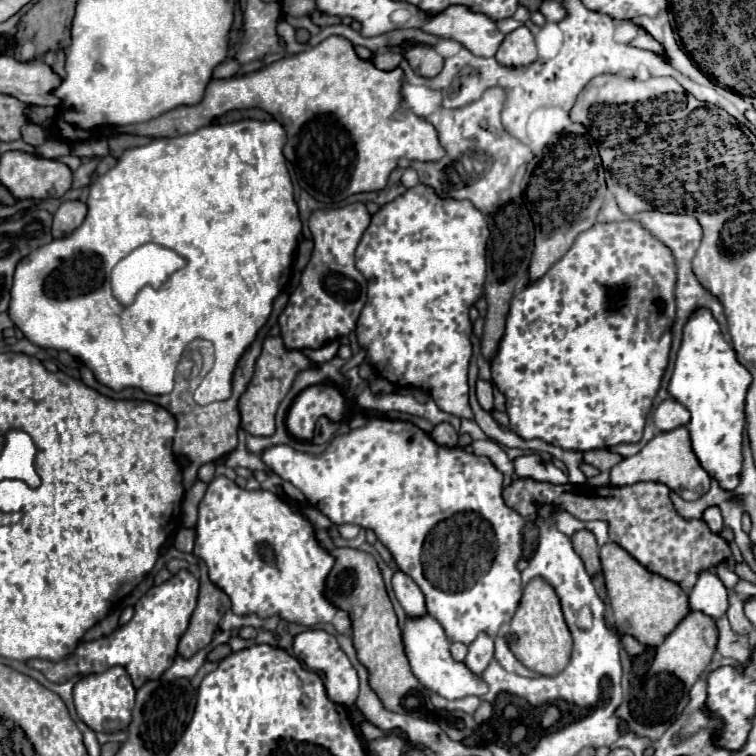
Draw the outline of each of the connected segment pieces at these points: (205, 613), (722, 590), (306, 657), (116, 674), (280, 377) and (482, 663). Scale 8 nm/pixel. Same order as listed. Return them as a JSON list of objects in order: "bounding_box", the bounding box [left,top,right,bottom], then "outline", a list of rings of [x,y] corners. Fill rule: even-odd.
[{"bounding_box":[178,561,230,659],"outline":[[[200,561],[200,595],[198,595],[198,605],[192,613],[190,625],[186,633],[180,639],[178,645],[178,655],[184,659],[190,659],[196,655],[202,647],[206,647],[212,641],[214,629],[218,627],[218,621],[222,615],[230,609],[230,599],[222,589],[218,589],[210,579],[206,565]]]},{"bounding_box":[690,571,728,619],"outline":[[[702,571],[690,591],[690,609],[720,619],[728,609],[728,591],[712,571]]]},{"bounding_box":[292,629,358,707],"outline":[[[306,629],[294,637],[292,649],[294,649],[294,655],[306,667],[310,667],[314,671],[322,671],[326,675],[326,691],[334,703],[348,705],[348,707],[354,705],[354,701],[358,697],[358,675],[356,675],[356,669],[352,667],[352,663],[348,661],[346,653],[340,649],[334,635],[330,635],[322,629]]]},{"bounding_box":[74,667,136,733],"outline":[[[112,667],[104,673],[86,675],[74,685],[74,705],[78,717],[94,731],[112,733],[118,729],[126,729],[134,707],[134,697],[136,697],[136,689],[130,681],[130,675],[122,667]]]},{"bounding_box":[238,337,312,437],"outline":[[[268,337],[264,341],[262,353],[256,361],[254,377],[238,401],[238,409],[240,409],[240,417],[242,417],[242,423],[240,423],[242,429],[248,431],[250,435],[258,435],[258,437],[272,435],[274,433],[274,415],[276,415],[278,403],[282,401],[282,397],[292,387],[296,373],[302,369],[308,369],[310,365],[312,365],[312,361],[306,355],[302,355],[302,351],[286,349],[282,337]]]},{"bounding_box":[466,633,494,675],"outline":[[[480,633],[470,645],[468,645],[468,655],[466,655],[466,667],[476,673],[482,675],[486,671],[486,667],[490,665],[490,661],[494,659],[494,639],[488,637],[486,633]]]}]

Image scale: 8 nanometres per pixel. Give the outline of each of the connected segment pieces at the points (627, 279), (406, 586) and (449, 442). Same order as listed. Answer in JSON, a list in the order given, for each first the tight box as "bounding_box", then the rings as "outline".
[{"bounding_box":[492,219,676,451],"outline":[[[628,219],[618,223],[596,223],[594,227],[582,231],[568,253],[552,265],[552,269],[534,285],[524,287],[516,293],[510,305],[504,337],[498,345],[498,353],[492,359],[492,381],[500,393],[506,397],[506,413],[510,417],[510,429],[522,439],[544,439],[546,443],[558,445],[562,449],[590,451],[590,449],[608,449],[620,443],[638,443],[646,425],[646,415],[652,409],[652,401],[660,389],[664,369],[668,365],[668,353],[672,343],[672,325],[676,319],[676,259],[672,249],[658,241],[642,223]]]},{"bounding_box":[392,571,426,617],"outline":[[[396,571],[392,577],[392,589],[400,601],[400,605],[404,607],[408,617],[420,617],[426,613],[424,607],[424,595],[418,589],[418,585],[404,573],[404,571]]]},{"bounding_box":[430,423,458,447],"outline":[[[438,423],[434,425],[430,437],[438,443],[438,445],[446,445],[446,447],[456,447],[458,445],[458,433],[450,423]]]}]

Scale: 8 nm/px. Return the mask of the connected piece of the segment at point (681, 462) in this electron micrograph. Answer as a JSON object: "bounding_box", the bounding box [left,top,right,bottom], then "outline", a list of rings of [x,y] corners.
{"bounding_box":[610,427,710,501],"outline":[[[678,427],[678,429],[666,431],[666,433],[658,433],[652,441],[646,443],[646,447],[640,453],[622,459],[618,465],[614,465],[610,469],[610,483],[614,487],[634,485],[634,483],[640,483],[640,481],[664,483],[686,501],[696,501],[704,493],[708,493],[710,477],[702,469],[702,465],[698,463],[694,451],[692,451],[692,443],[690,443],[690,435],[688,435],[686,427]]]}

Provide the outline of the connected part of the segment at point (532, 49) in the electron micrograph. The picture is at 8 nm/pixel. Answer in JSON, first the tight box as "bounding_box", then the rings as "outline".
{"bounding_box":[496,25,538,67],"outline":[[[520,25],[518,29],[510,31],[498,53],[496,59],[500,65],[514,65],[514,67],[522,67],[532,63],[538,57],[536,53],[536,45],[534,45],[534,35],[530,33],[530,29],[526,25]]]}

